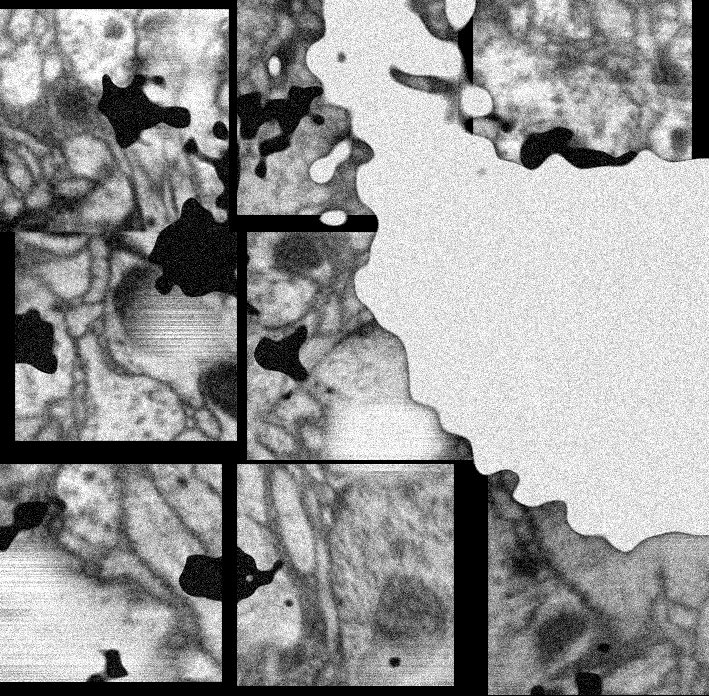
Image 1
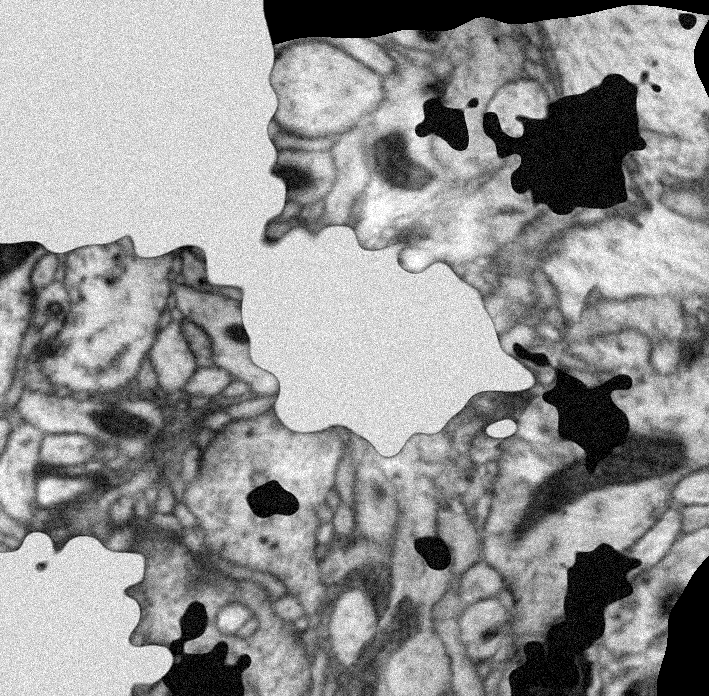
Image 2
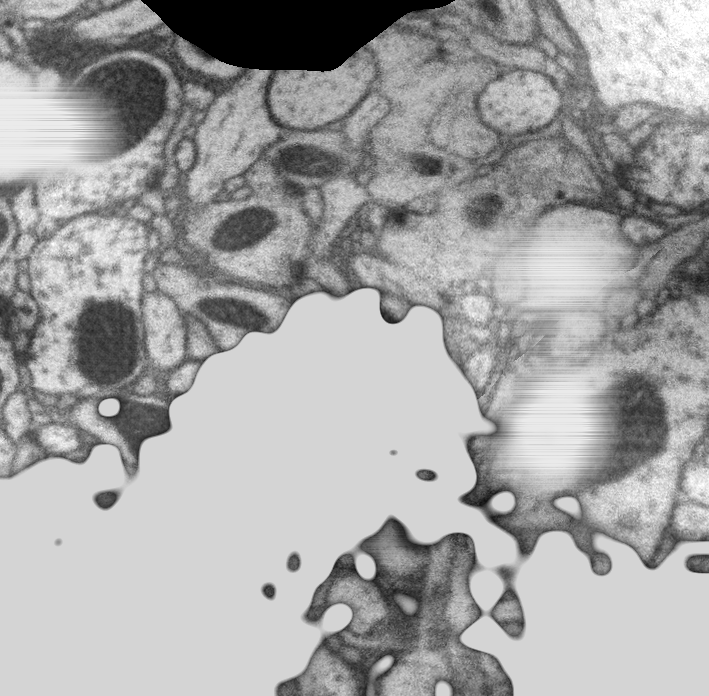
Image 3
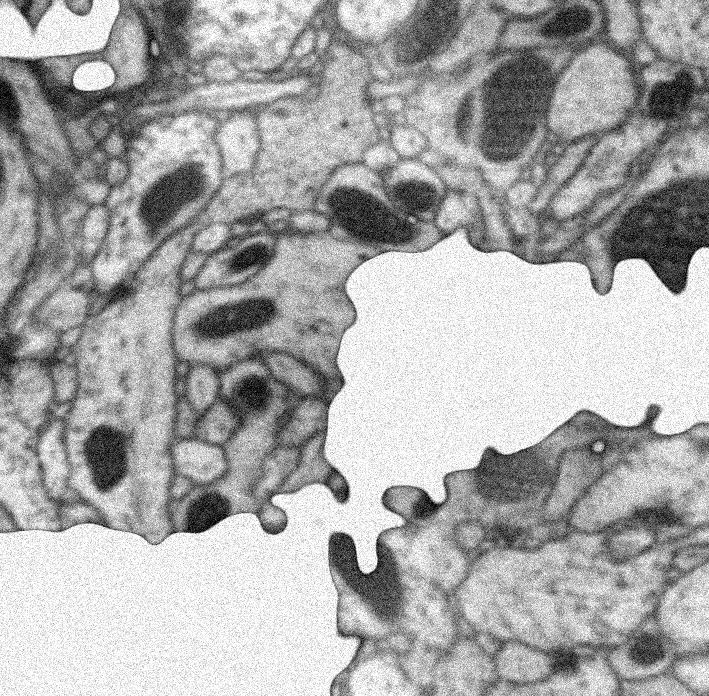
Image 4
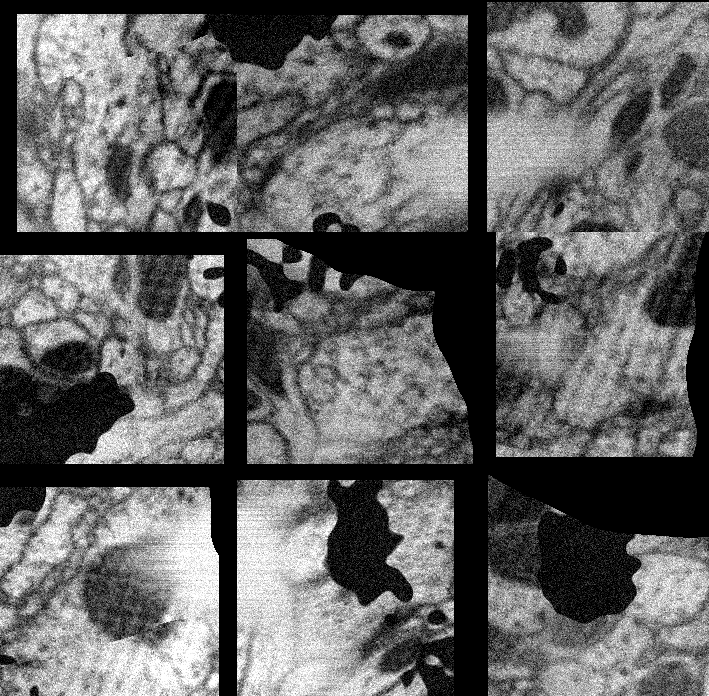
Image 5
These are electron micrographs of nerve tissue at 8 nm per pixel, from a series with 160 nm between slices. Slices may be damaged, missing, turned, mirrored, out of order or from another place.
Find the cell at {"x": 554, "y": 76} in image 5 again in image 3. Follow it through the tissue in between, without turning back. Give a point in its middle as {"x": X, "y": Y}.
{"x": 354, "y": 601}

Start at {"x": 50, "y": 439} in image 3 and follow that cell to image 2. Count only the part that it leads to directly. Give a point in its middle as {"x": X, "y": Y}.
{"x": 55, "y": 450}

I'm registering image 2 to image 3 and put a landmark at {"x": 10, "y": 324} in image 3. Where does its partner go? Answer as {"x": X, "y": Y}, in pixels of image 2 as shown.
{"x": 36, "y": 325}

